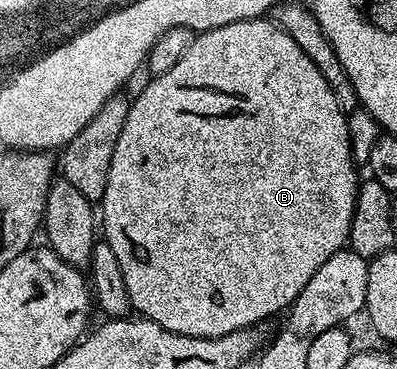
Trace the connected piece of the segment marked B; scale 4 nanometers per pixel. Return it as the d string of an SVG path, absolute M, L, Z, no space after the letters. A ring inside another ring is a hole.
M268 16L243 19L239 23L227 23L223 27L198 32L194 36L191 47L187 47L187 51L183 51L183 59L179 59L179 63L175 63L175 67L171 67L171 71L154 76L152 80L153 82L137 98L132 98L127 111L127 123L123 123L123 135L119 135L119 143L115 143L115 155L111 159L105 194L99 202L99 221L102 226L105 224L103 240L111 247L111 251L119 263L119 271L123 275L123 283L127 287L129 304L140 316L159 323L159 327L167 327L167 331L175 331L179 335L218 337L219 335L231 335L231 331L260 326L265 323L261 321L275 316L280 309L282 311L288 310L296 297L303 291L303 287L306 287L307 283L310 282L315 271L319 270L319 267L326 263L331 255L335 255L336 252L346 248L349 232L351 231L351 219L357 202L357 187L359 184L359 176L357 177L359 166L352 157L346 110L339 107L327 79L323 79L319 67L315 67L315 63L311 63L311 55L307 55L307 51L303 51L303 47L299 47L299 43L295 43L295 39L291 39L291 35L287 35L287 31L283 31L281 26Z

